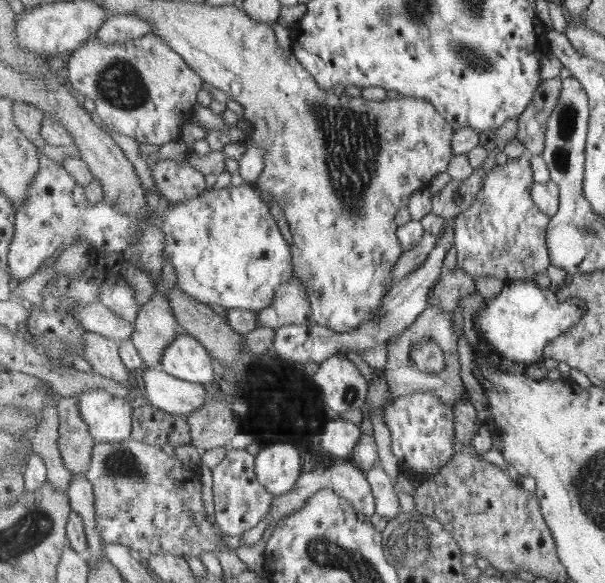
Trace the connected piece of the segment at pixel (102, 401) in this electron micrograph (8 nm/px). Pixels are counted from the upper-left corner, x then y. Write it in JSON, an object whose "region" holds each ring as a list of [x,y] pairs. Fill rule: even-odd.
{"region":[[[103,389],[84,391],[77,397],[97,444],[121,443],[132,437],[134,410],[127,398],[116,398]]]}

